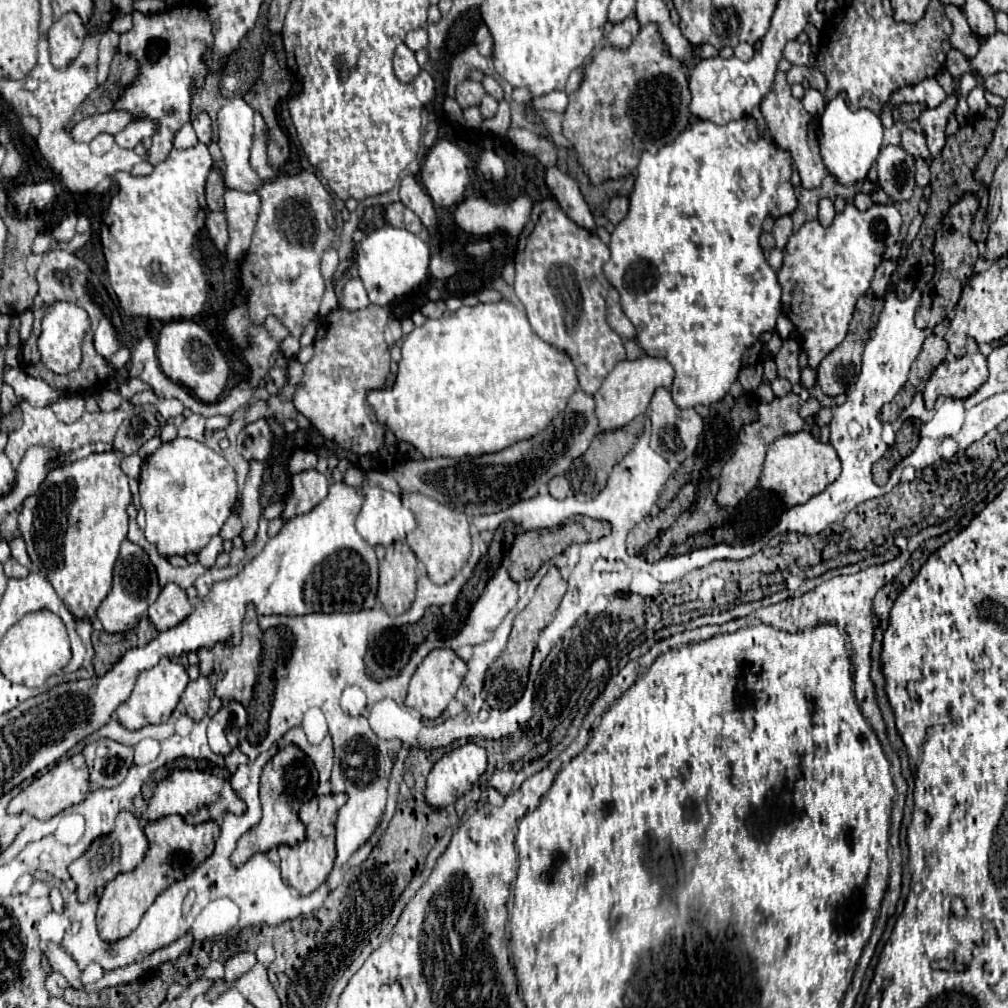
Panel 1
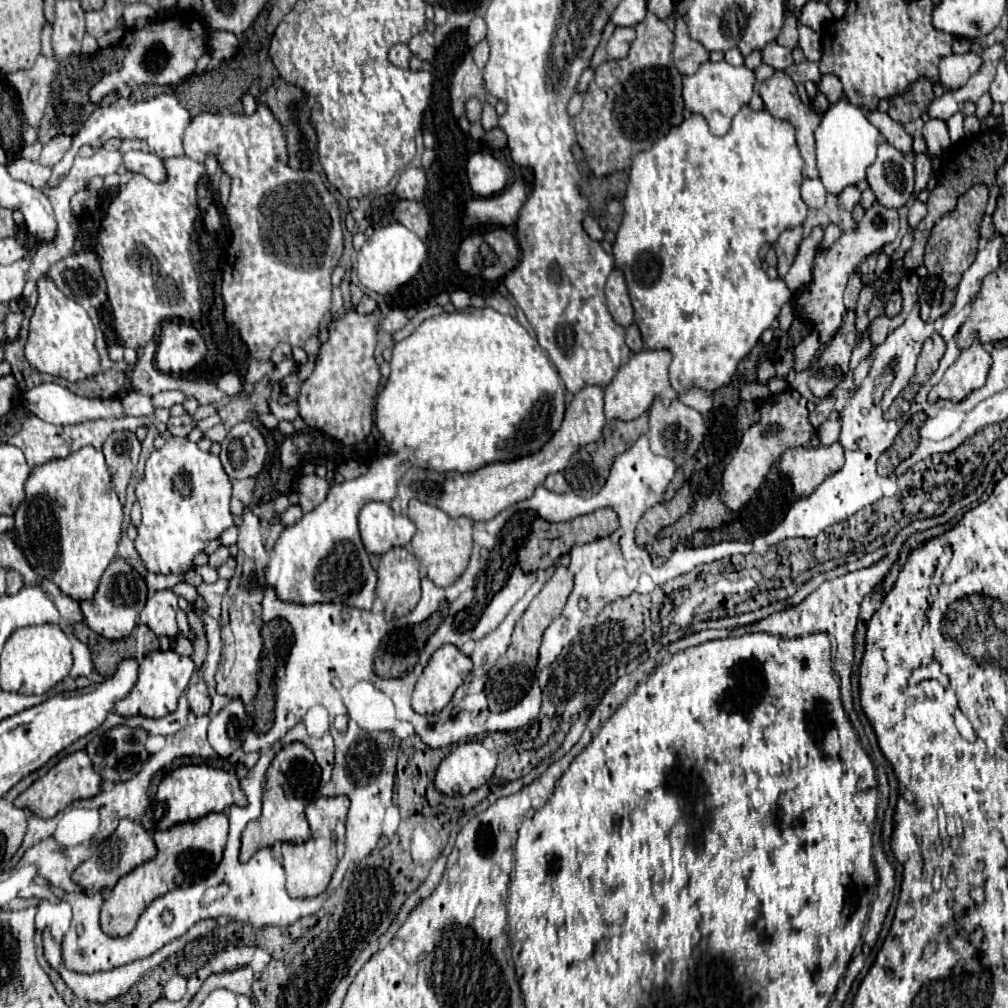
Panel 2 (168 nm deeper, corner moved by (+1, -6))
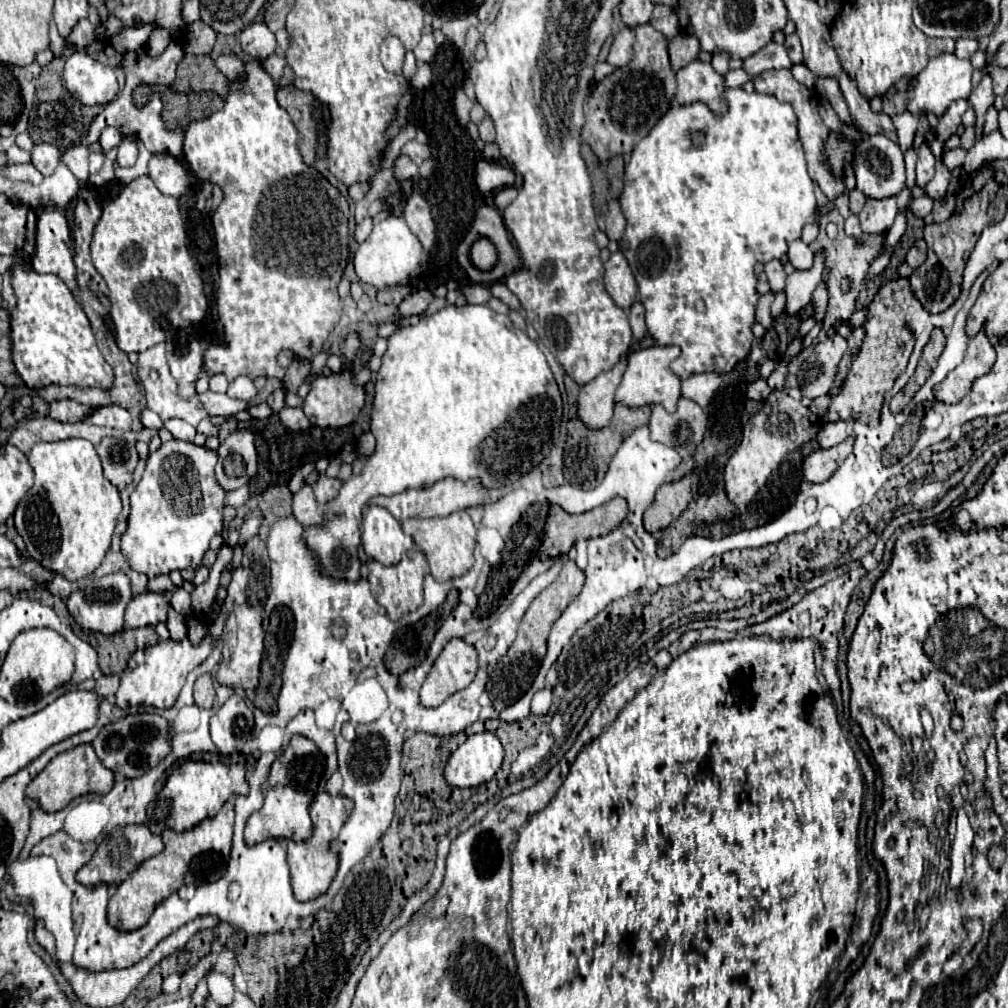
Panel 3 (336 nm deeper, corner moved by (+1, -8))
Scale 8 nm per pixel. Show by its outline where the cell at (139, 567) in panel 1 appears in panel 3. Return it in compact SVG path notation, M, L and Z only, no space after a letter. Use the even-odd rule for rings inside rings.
M116 572L116 574L108 574L104 578L94 578L90 582L86 582L84 588L78 588L70 594L70 598L66 600L66 606L70 610L70 614L74 616L76 624L80 624L82 628L88 628L92 632L102 632L106 636L116 634L124 628L124 608L126 604L132 600L132 590L130 590L130 580L126 574Z

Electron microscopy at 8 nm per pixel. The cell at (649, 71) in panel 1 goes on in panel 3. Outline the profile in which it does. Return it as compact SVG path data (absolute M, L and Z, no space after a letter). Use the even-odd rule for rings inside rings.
M650 24L634 28L634 58L626 68L614 70L592 90L586 106L586 126L582 140L592 146L596 156L606 162L616 154L630 154L632 148L666 114L676 92L676 74L668 58L668 40Z

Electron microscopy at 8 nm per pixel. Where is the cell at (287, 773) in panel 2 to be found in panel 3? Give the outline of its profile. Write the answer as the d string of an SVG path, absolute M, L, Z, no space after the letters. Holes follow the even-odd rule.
M292 736L284 754L276 758L276 762L272 764L268 776L270 788L266 792L264 806L258 812L254 812L246 822L246 832L244 832L246 844L254 846L266 838L292 838L296 842L302 842L308 836L312 836L312 820L308 816L308 806L324 774L324 762L326 762L324 754L310 738Z

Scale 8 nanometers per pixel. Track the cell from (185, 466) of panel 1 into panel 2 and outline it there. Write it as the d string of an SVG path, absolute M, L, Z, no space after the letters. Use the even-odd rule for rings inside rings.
M170 438L146 460L144 478L136 484L142 506L136 550L150 572L182 574L192 568L196 554L234 524L230 514L232 482L212 452L202 452L188 438Z

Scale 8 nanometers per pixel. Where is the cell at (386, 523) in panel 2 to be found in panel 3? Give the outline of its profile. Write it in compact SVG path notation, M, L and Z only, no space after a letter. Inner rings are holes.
M368 506L362 520L362 546L368 558L392 566L412 548L412 536L402 532L400 522L382 506Z

